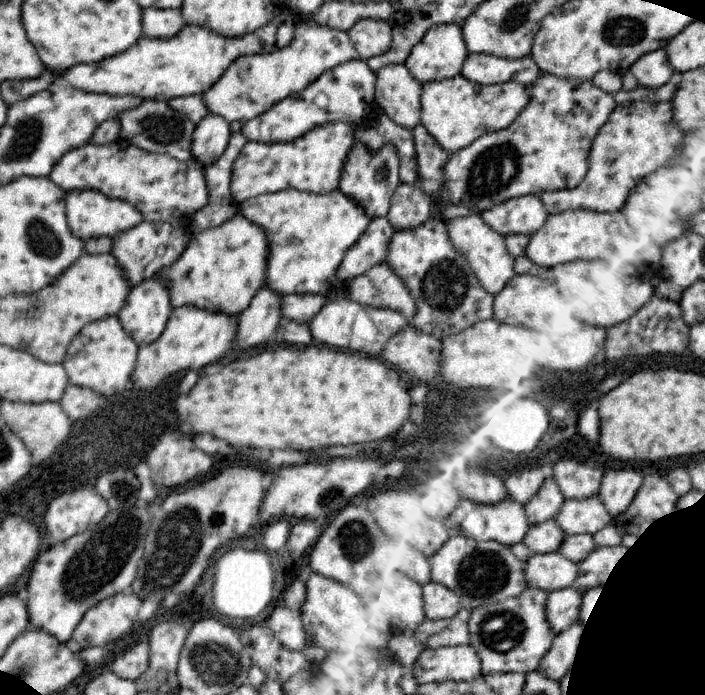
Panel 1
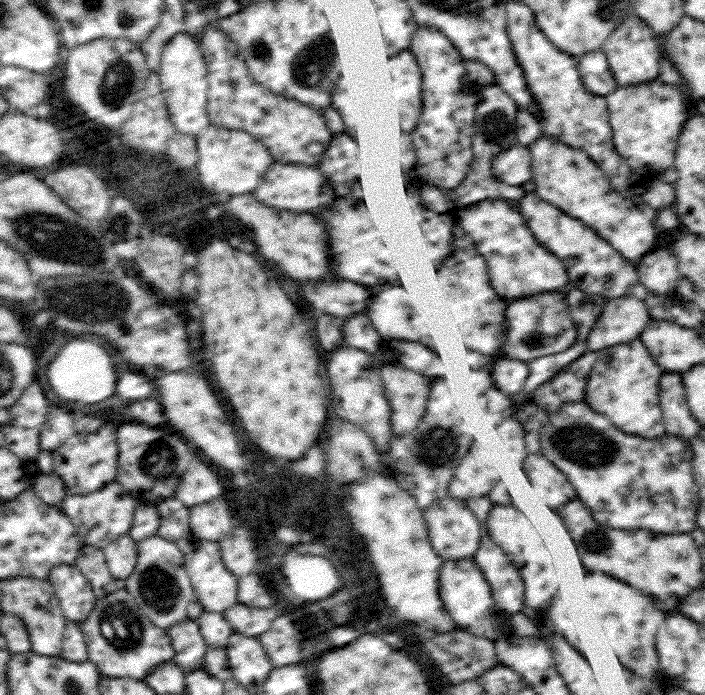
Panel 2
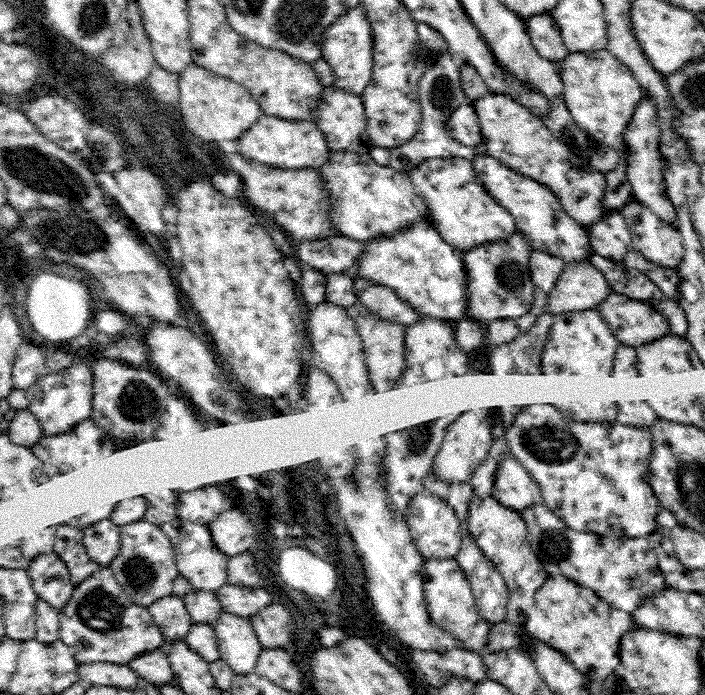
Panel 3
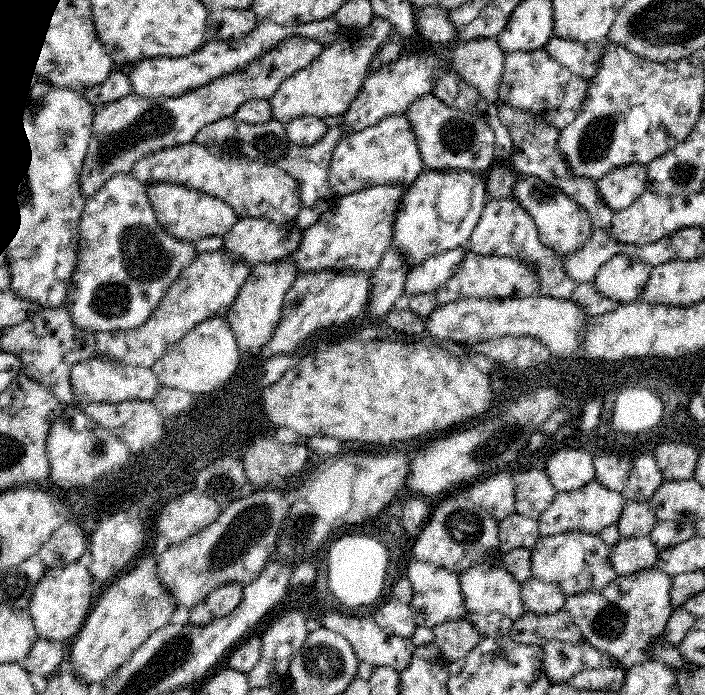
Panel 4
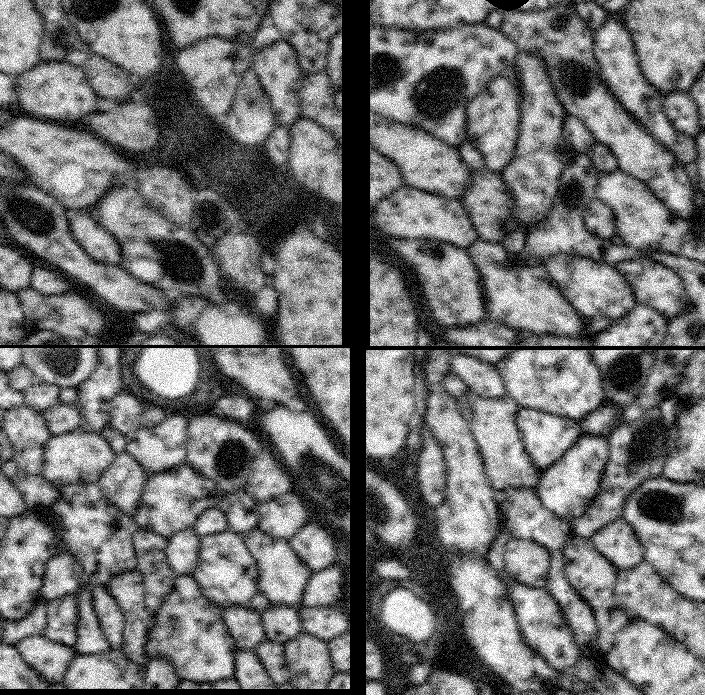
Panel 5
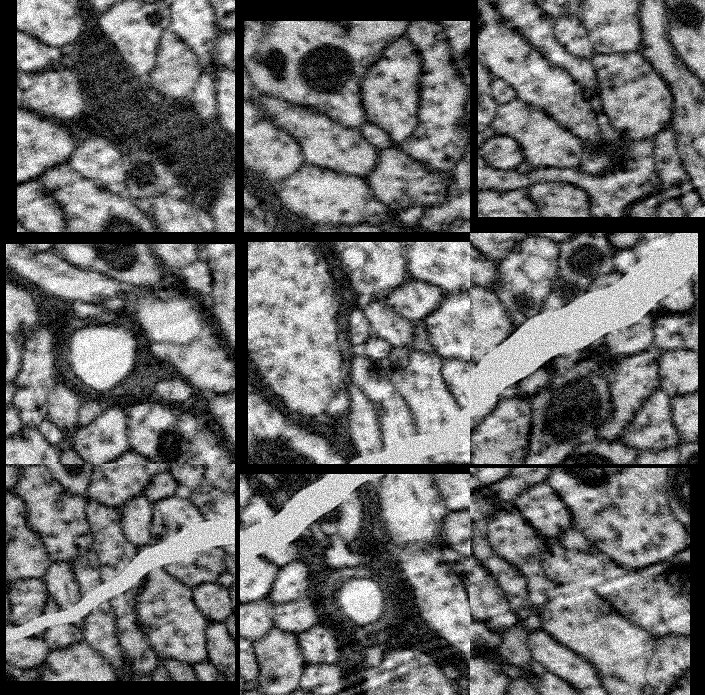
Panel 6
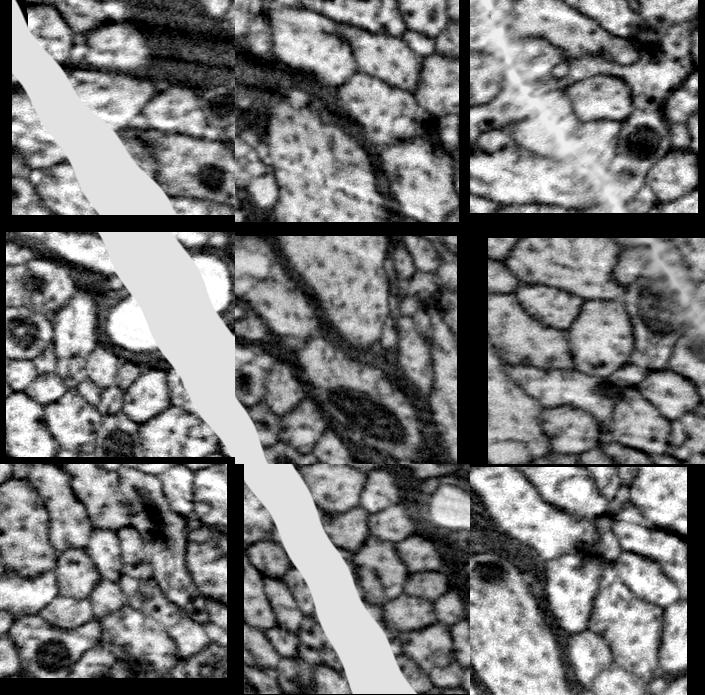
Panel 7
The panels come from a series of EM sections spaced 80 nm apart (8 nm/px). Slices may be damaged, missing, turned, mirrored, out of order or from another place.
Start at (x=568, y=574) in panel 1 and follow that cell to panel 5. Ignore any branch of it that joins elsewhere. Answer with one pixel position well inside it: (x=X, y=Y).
(x=245, y=625)

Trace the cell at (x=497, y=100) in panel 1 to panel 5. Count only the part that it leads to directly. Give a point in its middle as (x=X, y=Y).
(x=702, y=425)

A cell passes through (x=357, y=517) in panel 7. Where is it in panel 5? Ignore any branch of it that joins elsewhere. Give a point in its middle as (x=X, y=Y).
(x=281, y=624)

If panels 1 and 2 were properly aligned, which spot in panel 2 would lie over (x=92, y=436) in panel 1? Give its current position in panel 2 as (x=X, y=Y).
(x=155, y=180)

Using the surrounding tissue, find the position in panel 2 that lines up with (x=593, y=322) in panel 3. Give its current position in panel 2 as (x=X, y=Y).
(x=640, y=350)

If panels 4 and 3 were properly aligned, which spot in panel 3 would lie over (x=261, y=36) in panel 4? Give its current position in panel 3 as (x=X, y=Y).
(x=542, y=63)

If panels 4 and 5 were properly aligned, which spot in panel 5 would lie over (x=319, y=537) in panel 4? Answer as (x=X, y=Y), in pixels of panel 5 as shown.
(x=178, y=327)

